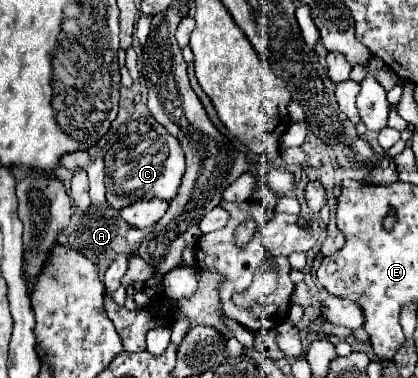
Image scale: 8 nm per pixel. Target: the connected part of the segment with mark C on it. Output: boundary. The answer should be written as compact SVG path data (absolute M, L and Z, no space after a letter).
M140 117L126 123L122 137L106 153L106 199L114 209L128 207L144 197L158 197L170 201L180 187L184 175L184 153L176 137L168 135L156 119Z

